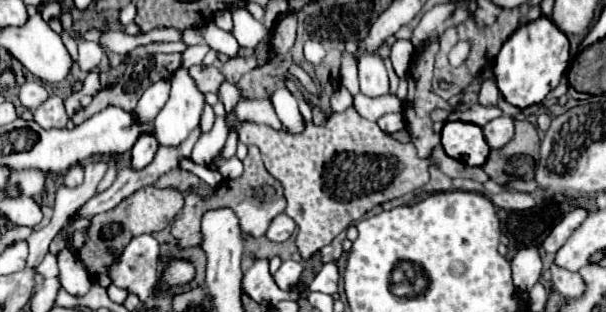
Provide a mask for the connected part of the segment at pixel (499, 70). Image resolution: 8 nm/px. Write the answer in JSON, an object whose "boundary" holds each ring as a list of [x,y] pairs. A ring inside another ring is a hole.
{"boundary":[[[538,17],[526,25],[520,25],[502,45],[494,61],[494,77],[504,99],[516,107],[532,107],[544,101],[544,97],[560,83],[570,61],[568,37],[548,17]]]}

